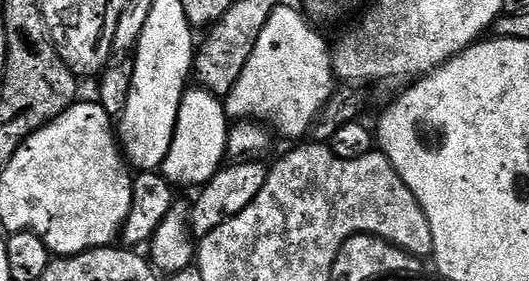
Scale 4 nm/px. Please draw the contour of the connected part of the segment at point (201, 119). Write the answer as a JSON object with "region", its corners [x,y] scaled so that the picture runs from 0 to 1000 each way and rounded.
{"region":[[[357,320],[342,359],[327,509],[314,544],[306,591],[308,633],[335,669],[336,662],[365,665],[365,673],[384,665],[406,630],[410,609],[418,605],[431,548],[435,423],[427,406],[425,370],[395,324],[369,320]]]}

